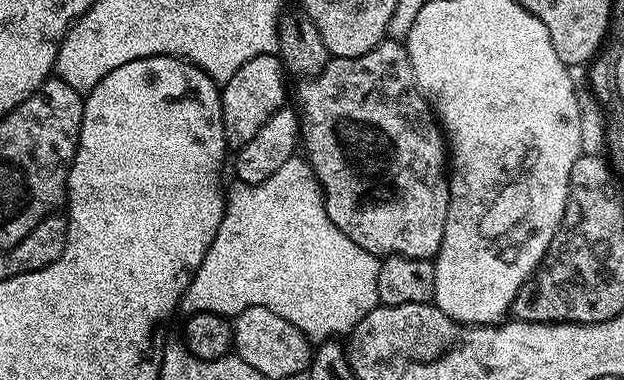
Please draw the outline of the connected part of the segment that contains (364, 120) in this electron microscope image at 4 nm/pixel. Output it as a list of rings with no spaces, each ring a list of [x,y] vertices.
[[[388,37],[361,57],[328,58],[320,75],[300,83],[297,112],[301,151],[315,170],[333,225],[370,255],[434,260],[445,237],[451,200],[449,148],[431,104],[417,85],[406,46]]]

